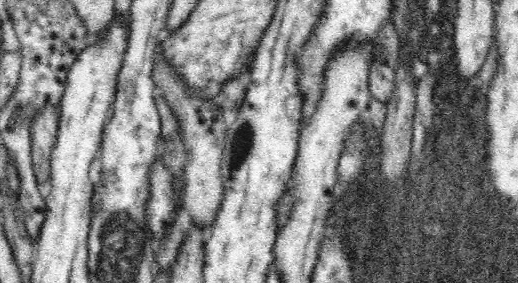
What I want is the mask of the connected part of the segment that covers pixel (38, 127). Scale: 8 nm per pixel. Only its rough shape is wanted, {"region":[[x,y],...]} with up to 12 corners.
{"region":[[45,104],[30,125],[39,186],[50,181],[58,136],[55,105]]}

